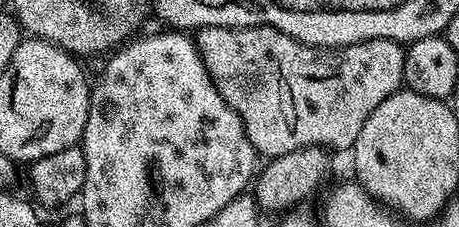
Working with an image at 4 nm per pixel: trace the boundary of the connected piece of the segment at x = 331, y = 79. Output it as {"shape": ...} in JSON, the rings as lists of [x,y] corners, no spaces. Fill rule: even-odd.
{"shape":[[[200,27],[196,31],[198,52],[204,61],[206,71],[212,77],[216,89],[232,105],[234,112],[242,118],[244,129],[248,133],[248,141],[252,141],[255,151],[262,157],[283,155],[292,149],[305,147],[324,147],[342,151],[353,148],[356,137],[360,137],[360,129],[364,129],[364,121],[368,121],[368,113],[380,105],[380,101],[387,99],[393,91],[403,86],[402,74],[404,73],[404,57],[406,52],[403,44],[394,42],[393,39],[369,39],[363,43],[350,43],[346,47],[310,47],[298,39],[288,37],[283,31],[274,27]]]}

